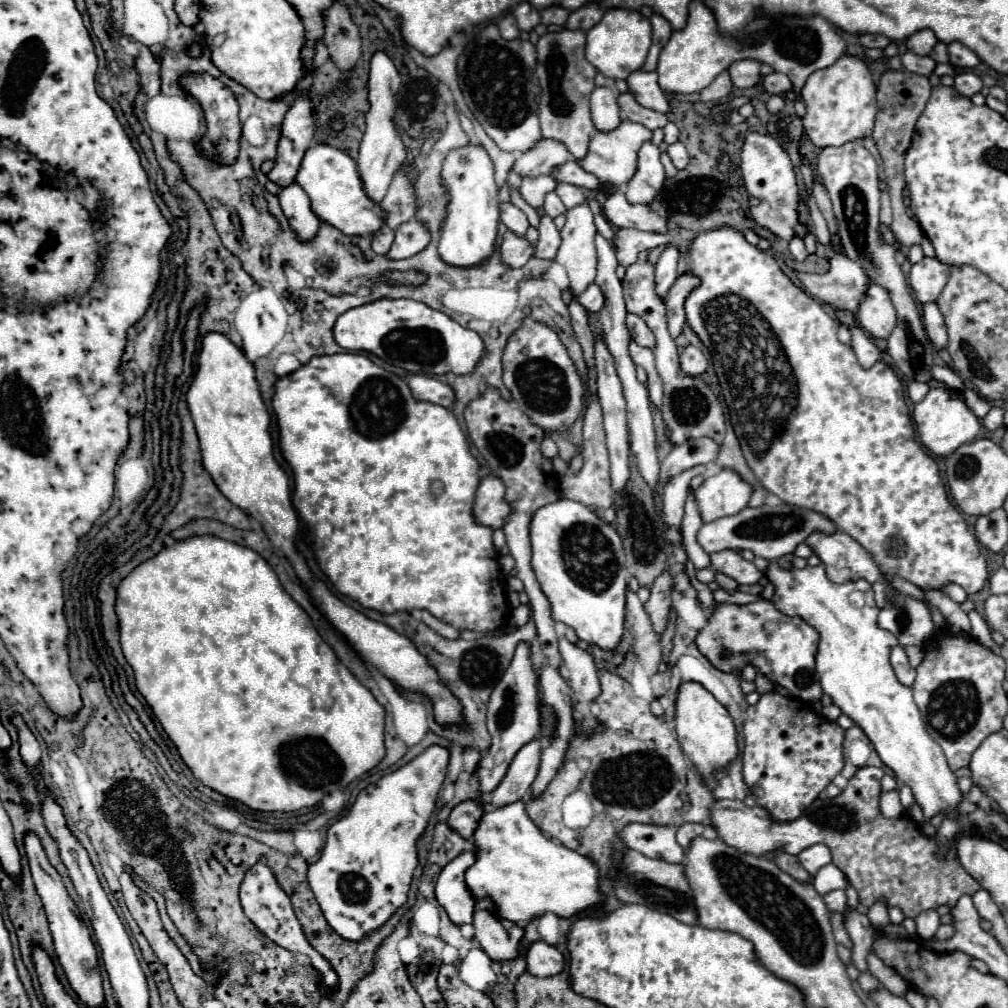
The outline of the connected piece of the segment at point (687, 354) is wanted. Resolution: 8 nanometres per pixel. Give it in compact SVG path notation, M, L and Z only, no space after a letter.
M687 345L683 349L683 353L679 355L679 363L683 373L687 375L701 375L707 369L707 357L701 349L697 349L695 345Z

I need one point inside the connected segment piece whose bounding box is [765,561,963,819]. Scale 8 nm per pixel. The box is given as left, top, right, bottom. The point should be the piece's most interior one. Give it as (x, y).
(852, 656)

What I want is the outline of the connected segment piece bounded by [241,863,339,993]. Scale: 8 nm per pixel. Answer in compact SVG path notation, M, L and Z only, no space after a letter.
M255 863L255 865L247 871L247 875L245 875L243 883L241 883L241 905L243 905L245 915L253 921L253 925L255 925L263 935L267 935L273 943L277 943L277 945L281 945L281 947L285 947L285 949L289 949L289 951L303 953L303 955L307 955L307 957L311 959L311 967L319 973L319 977L321 977L321 987L323 987L325 991L329 991L329 993L335 993L335 991L337 991L339 977L337 977L335 969L331 967L331 963L329 963L321 953L317 953L317 951L307 943L307 939L305 939L305 935L303 935L303 931L301 931L301 925L299 925L297 917L295 917L295 911L293 911L293 907L291 907L289 897L287 897L285 891L277 885L275 875L273 875L273 871L271 871L267 865Z

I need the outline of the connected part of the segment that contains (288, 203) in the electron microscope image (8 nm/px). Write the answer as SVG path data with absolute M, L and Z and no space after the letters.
M291 183L287 187L281 187L279 203L297 237L301 241L313 239L319 227L319 217L313 213L307 193L297 183Z

